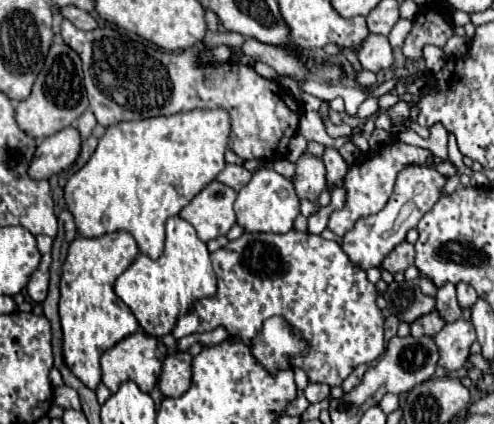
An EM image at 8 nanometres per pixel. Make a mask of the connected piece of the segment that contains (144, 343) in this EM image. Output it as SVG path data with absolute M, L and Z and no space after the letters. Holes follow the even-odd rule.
M136 331L134 335L128 335L120 343L116 343L112 349L102 353L102 359L100 359L100 363L102 363L102 383L112 393L116 393L118 387L124 381L134 381L144 393L150 393L154 389L154 385L158 383L164 357L166 357L166 347L160 339L152 339L152 337L144 335L142 331ZM152 351L154 351L154 355L152 355Z

